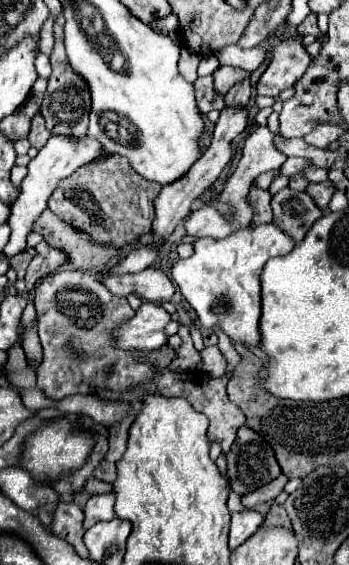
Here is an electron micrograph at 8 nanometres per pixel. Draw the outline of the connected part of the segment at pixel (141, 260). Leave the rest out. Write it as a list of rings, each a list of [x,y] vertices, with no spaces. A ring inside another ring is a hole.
[[[145,245],[139,249],[133,249],[117,267],[113,267],[113,273],[137,273],[153,265],[157,259],[155,245]]]

